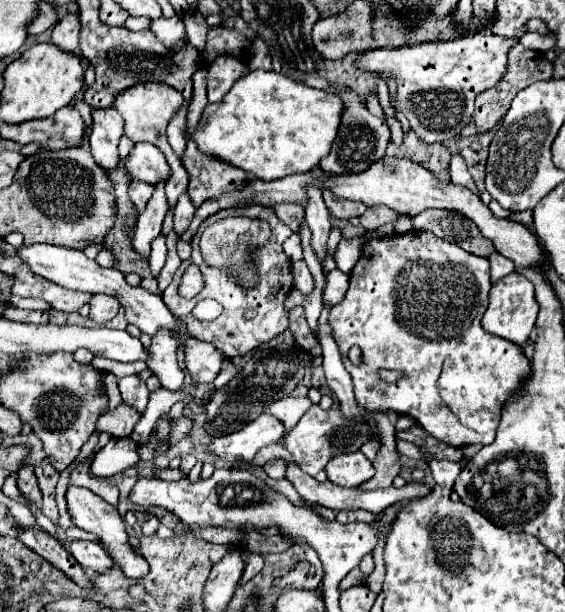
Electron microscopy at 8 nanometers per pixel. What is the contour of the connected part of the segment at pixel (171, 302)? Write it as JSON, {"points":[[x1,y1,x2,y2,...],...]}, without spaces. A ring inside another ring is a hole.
{"points":[[247,206,247,208,229,208,229,210,219,210,215,212,213,216,209,216,207,220,201,222,197,234,193,236,191,240,191,246,193,246,193,254,197,256,199,254,199,238,203,234,203,230,213,224,215,220,221,220,221,218,227,218,227,216,247,216,247,218,259,218,259,220,267,220,269,226,271,226,271,238,265,246,261,246,257,250,257,254,253,256,253,264,257,264,257,276,259,276,259,282,253,290,241,290,241,286,237,284,239,280,235,278,229,278,225,270,219,270,219,268,201,268,203,272,203,278,205,278,205,286,203,290,191,298,191,300,185,300,177,294,177,286,179,286,179,280,183,276,183,272,177,272,173,276,173,282,167,286,167,290,163,292,163,302,165,306,171,310,171,314,179,320,185,322,189,334,197,340,205,340,205,342,211,342,215,344,217,348,221,348,221,352,225,352,229,358,235,358,237,354,239,356,245,356,247,352,251,352,253,348,277,338,279,334,283,334,287,328,289,328,289,320,287,320,287,312,285,312,285,298,287,294,291,292,293,288,293,278,291,278,291,262,289,258,285,256,283,252,283,242,293,234,289,232,289,228,285,228,285,224,281,224,281,220,277,220,277,216,273,216,273,212,269,212,269,208,265,206],[205,298,213,298,217,300,221,306,223,306,223,312,211,320,211,322,201,322,197,320,191,310,195,308,197,302,205,300]]}

